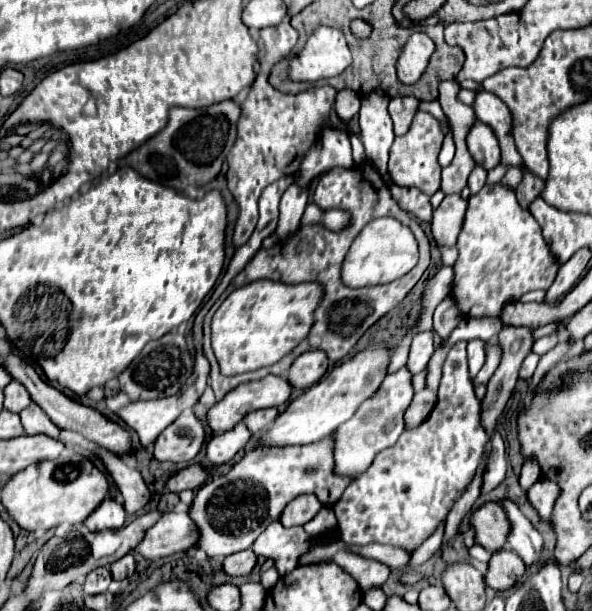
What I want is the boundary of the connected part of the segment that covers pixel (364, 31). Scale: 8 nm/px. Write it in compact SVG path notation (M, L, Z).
M361 19L353 20L350 24L350 28L355 37L361 39L367 38L371 33L370 25Z

